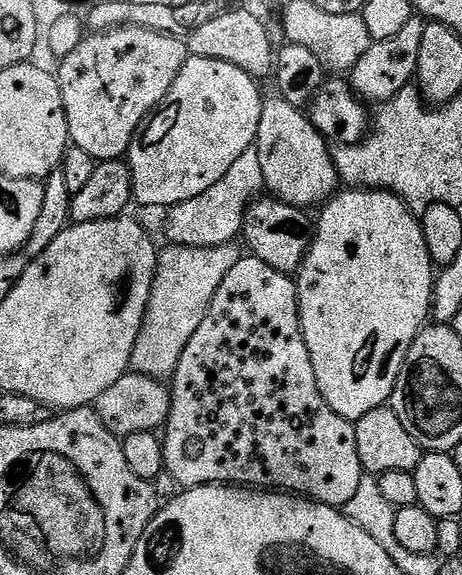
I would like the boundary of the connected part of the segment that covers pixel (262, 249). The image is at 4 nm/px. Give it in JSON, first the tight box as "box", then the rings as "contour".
{"box":[242,198,314,274],"contour":[[[257,198],[248,206],[244,216],[244,226],[242,229],[242,240],[248,243],[247,251],[251,255],[258,257],[266,266],[274,266],[274,270],[295,274],[300,270],[300,264],[304,256],[308,253],[308,247],[312,245],[314,235],[314,224],[310,219],[309,213],[302,208],[296,208],[292,204],[283,204],[282,201],[275,198]]]}

